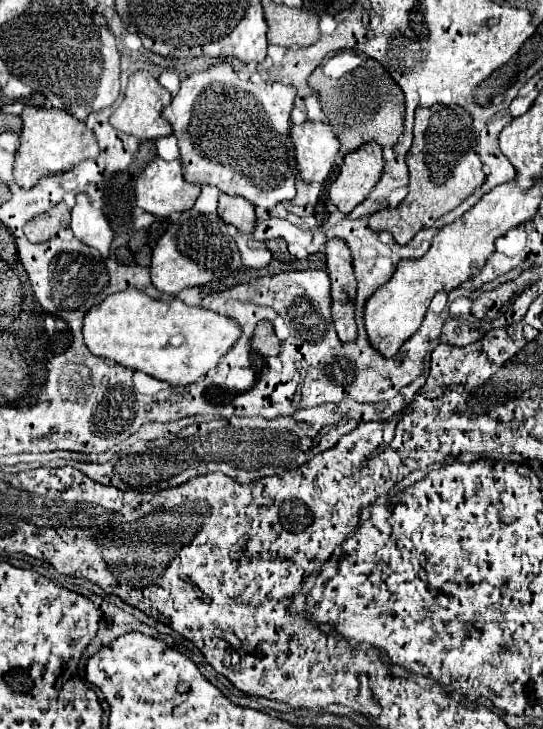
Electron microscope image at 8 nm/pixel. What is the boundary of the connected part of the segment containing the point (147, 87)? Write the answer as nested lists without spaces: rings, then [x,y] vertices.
[[[135,71],[129,75],[125,97],[115,107],[109,121],[115,129],[135,135],[137,139],[159,139],[159,137],[171,135],[171,125],[161,117],[161,111],[169,101],[171,101],[171,93],[165,87],[161,87],[149,71]]]

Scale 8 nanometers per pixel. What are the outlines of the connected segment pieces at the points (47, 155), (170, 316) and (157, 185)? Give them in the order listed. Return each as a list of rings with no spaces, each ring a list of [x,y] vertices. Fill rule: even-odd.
[[[25,107],[21,113],[23,131],[21,131],[21,147],[15,159],[15,179],[17,185],[29,189],[37,183],[37,179],[45,175],[55,175],[73,169],[77,163],[97,157],[99,145],[91,129],[67,111],[61,109],[45,109],[45,107]]]
[[[127,289],[123,293],[115,293],[107,297],[103,303],[95,305],[85,315],[83,335],[89,351],[97,357],[105,357],[125,367],[131,367],[135,371],[143,371],[171,385],[189,385],[217,367],[219,359],[237,343],[241,335],[241,327],[235,319],[227,315],[219,315],[205,307],[189,307],[181,299],[159,301],[141,293],[139,289]]]
[[[155,157],[137,179],[137,185],[135,185],[137,207],[141,207],[147,213],[157,215],[157,217],[169,217],[171,213],[181,213],[181,211],[191,209],[195,199],[199,197],[201,187],[193,185],[193,183],[187,183],[181,173],[183,171],[181,171],[181,161],[179,159],[165,161],[161,157]]]

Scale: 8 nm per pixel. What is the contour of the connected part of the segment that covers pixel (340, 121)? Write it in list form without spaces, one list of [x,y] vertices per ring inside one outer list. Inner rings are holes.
[[[367,59],[365,65],[341,79],[329,79],[318,66],[309,76],[309,87],[321,93],[321,103],[325,111],[325,121],[331,123],[341,137],[341,149],[337,155],[337,165],[341,159],[361,147],[367,141],[377,141],[379,145],[395,145],[403,133],[405,123],[405,95],[401,87],[391,79],[391,75],[375,59]]]

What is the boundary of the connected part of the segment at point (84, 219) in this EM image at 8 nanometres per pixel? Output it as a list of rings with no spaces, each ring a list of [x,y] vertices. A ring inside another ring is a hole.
[[[77,195],[77,203],[71,209],[69,227],[81,243],[99,249],[103,257],[109,255],[109,247],[111,247],[111,241],[113,241],[113,231],[107,223],[103,211],[95,209],[85,195]]]

